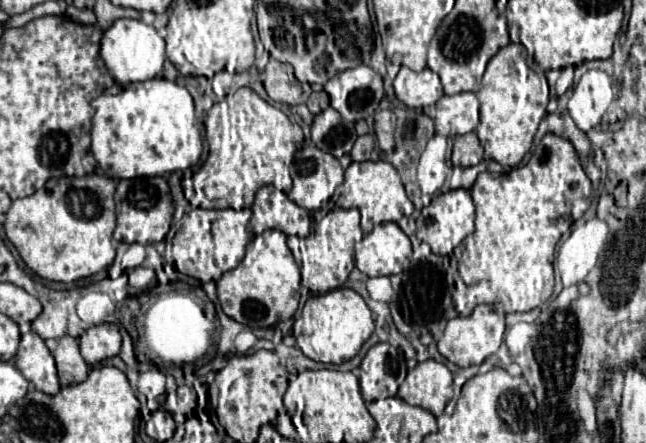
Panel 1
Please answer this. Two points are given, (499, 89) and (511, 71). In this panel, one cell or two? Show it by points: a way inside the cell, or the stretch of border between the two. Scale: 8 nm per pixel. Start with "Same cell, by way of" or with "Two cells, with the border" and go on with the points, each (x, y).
Same cell, by way of (510, 78)

